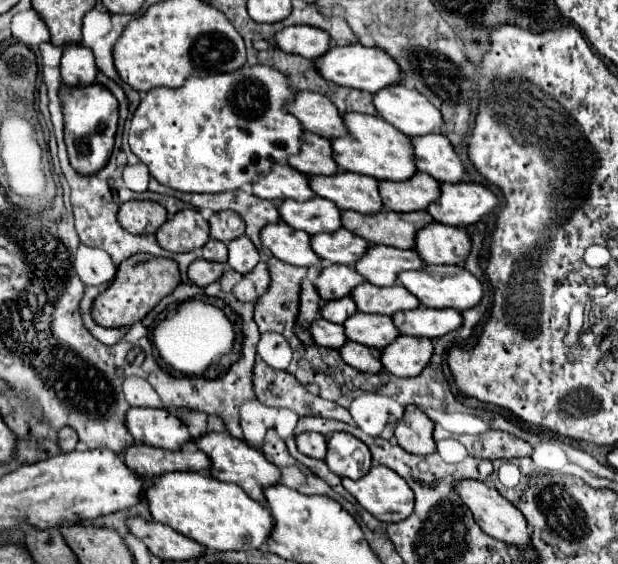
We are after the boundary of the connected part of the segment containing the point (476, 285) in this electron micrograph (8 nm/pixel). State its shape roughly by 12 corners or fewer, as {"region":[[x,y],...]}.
{"region":[[427,266],[399,282],[425,308],[465,312],[483,298],[467,268]]}

